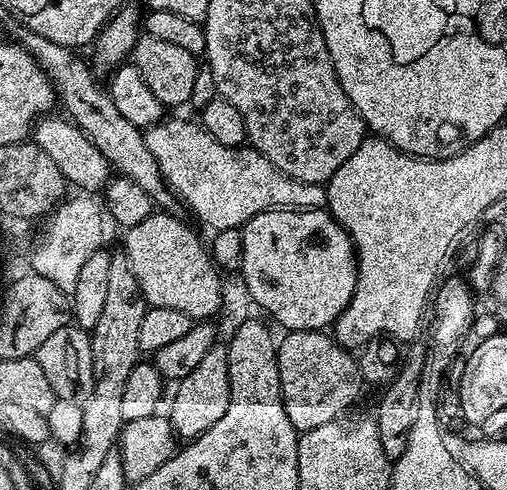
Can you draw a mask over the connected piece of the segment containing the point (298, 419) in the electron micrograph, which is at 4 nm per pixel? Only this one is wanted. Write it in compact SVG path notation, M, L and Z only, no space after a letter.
M324 330L285 331L283 335L284 341L279 341L276 350L280 397L297 433L309 432L314 426L326 426L326 422L341 419L347 413L344 411L360 396L359 359Z

